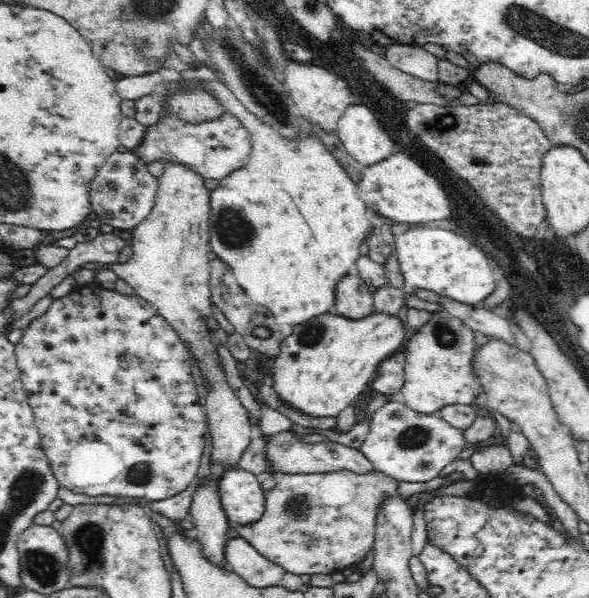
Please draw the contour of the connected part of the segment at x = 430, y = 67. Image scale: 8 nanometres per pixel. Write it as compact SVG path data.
M391 43L385 51L387 61L397 69L424 79L425 81L439 82L439 66L437 59L433 54L417 45L403 45Z

